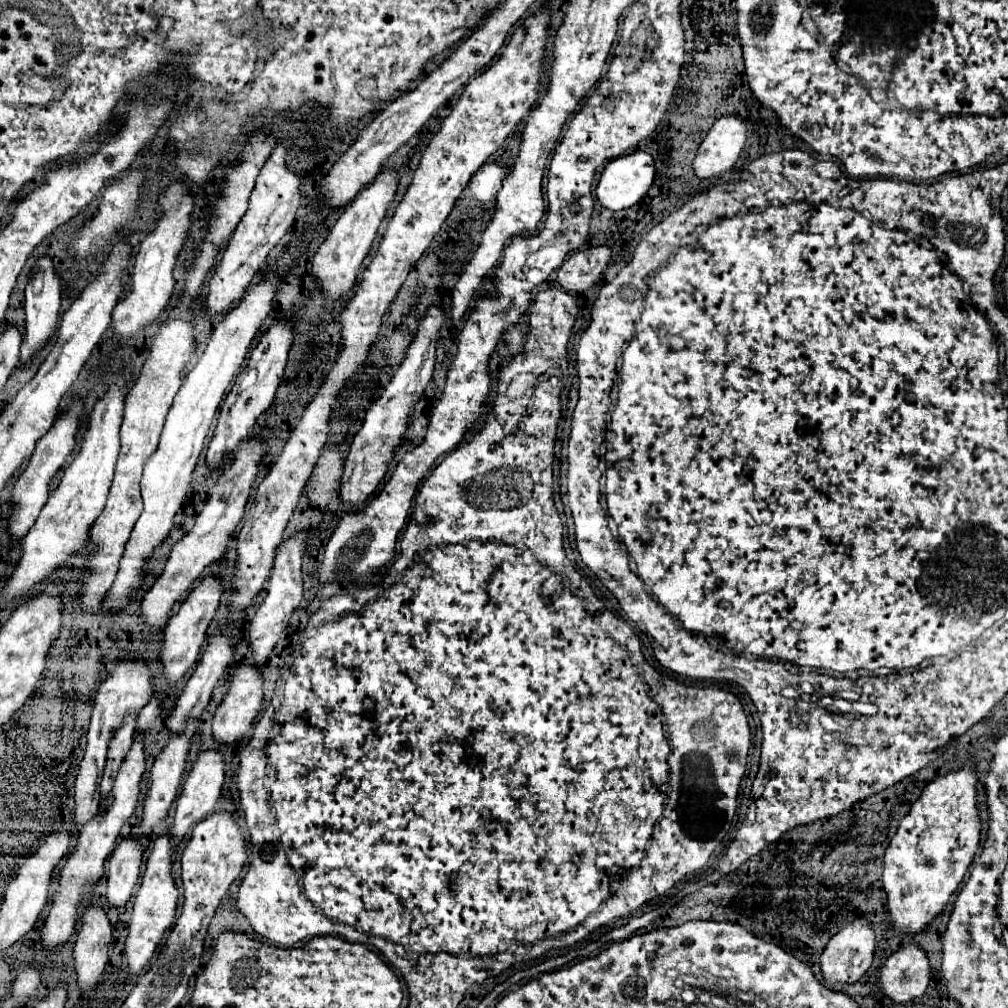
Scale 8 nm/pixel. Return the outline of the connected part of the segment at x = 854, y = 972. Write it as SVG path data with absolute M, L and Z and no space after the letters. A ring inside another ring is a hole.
M856 918L846 928L842 928L836 936L830 938L822 956L820 956L820 970L828 984L854 984L858 982L872 966L874 958L874 928L866 918Z

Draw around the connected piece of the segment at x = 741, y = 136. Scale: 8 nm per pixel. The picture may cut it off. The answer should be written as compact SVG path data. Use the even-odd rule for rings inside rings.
M734 114L718 118L698 148L694 172L700 178L728 172L744 148L746 134L744 122Z

